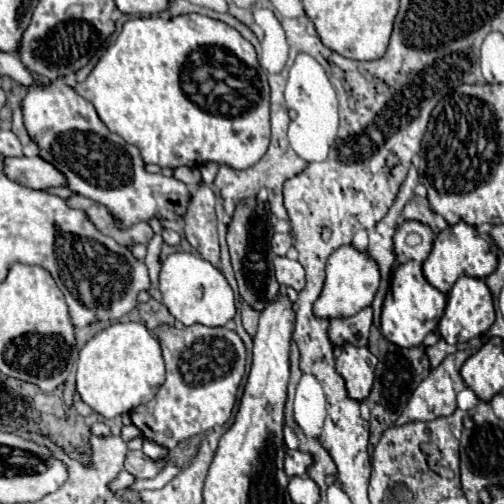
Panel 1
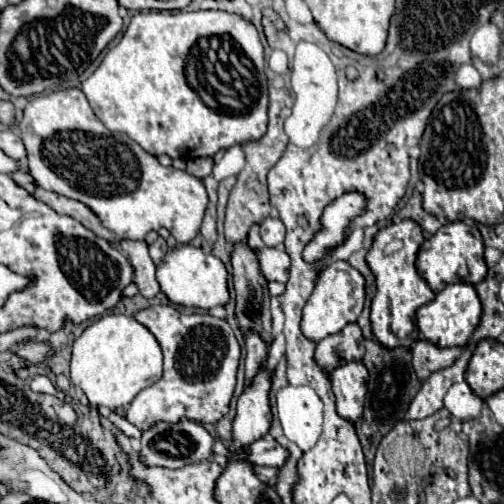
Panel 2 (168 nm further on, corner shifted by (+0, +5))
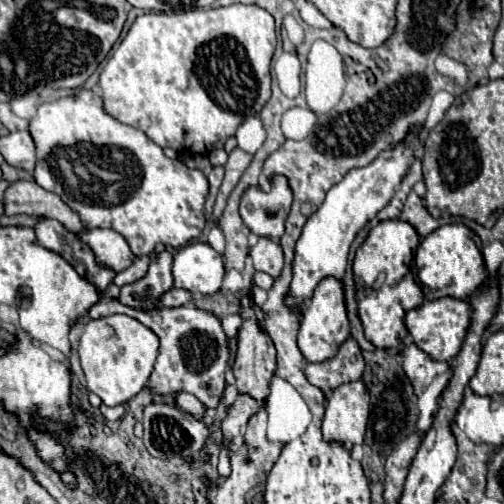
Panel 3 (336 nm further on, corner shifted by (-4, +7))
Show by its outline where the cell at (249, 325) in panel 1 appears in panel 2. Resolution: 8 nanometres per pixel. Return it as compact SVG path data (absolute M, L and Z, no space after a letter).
M254 329L244 331L244 337L246 337L246 383L250 383L250 379L264 363L264 355L268 353L268 347Z

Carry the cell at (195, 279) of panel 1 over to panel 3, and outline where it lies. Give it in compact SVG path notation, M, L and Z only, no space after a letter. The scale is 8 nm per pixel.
M192 241L176 251L172 275L174 287L182 287L192 293L212 295L222 287L224 259L208 243Z

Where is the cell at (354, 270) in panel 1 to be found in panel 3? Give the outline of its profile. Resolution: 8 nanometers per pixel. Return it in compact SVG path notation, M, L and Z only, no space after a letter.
M326 277L314 289L314 295L312 295L310 303L302 311L302 321L300 321L300 331L298 331L300 353L308 363L328 361L328 359L332 359L336 355L336 349L348 337L350 337L350 325L348 325L348 317L346 317L342 283L338 279L334 279L334 277Z

